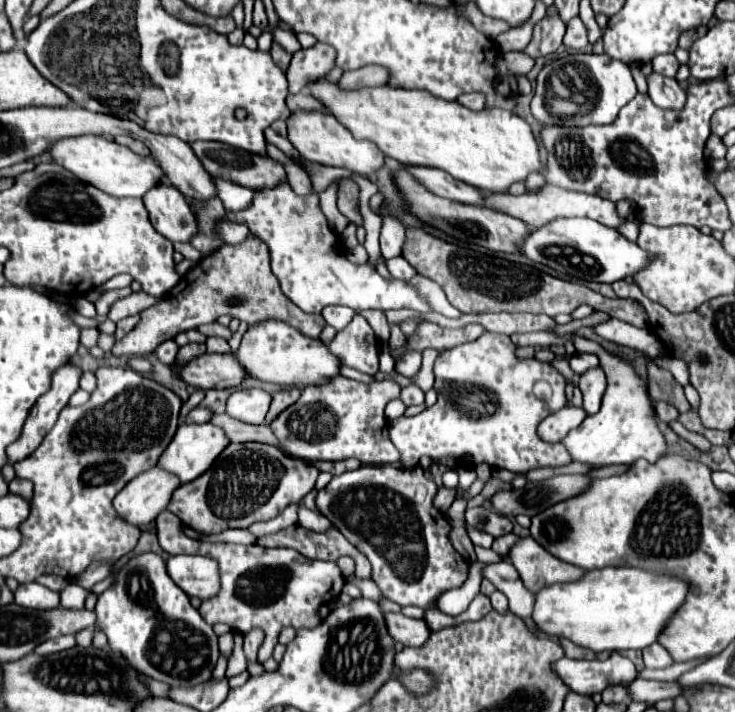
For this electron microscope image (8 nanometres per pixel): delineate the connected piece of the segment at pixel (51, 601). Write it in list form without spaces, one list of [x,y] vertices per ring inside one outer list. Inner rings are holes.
[[[30,582],[30,584],[20,584],[14,592],[14,602],[18,606],[24,608],[38,608],[38,610],[50,610],[50,608],[58,608],[60,606],[60,598],[58,592]]]

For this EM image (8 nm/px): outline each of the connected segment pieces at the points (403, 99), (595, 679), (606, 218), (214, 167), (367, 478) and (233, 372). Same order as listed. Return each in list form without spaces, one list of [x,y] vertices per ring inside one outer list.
[[[318,80],[308,88],[354,138],[374,142],[400,164],[438,168],[486,192],[506,192],[514,182],[526,182],[532,172],[546,172],[528,122],[514,112],[488,108],[474,112],[458,102],[434,98],[424,90],[390,86],[344,92],[336,84]]]
[[[612,652],[604,662],[562,658],[554,662],[554,670],[570,690],[588,696],[604,692],[608,686],[628,684],[638,676],[634,664],[626,656],[620,656],[616,652]]]
[[[546,184],[538,194],[524,194],[524,196],[510,196],[510,194],[486,194],[486,206],[494,208],[494,210],[502,210],[514,218],[520,218],[524,222],[528,222],[530,228],[538,228],[544,226],[546,222],[552,222],[554,218],[572,218],[572,216],[584,216],[584,218],[592,218],[604,226],[610,228],[620,228],[626,220],[618,214],[616,204],[610,200],[602,200],[598,196],[590,196],[584,192],[572,192],[572,190],[564,190],[552,184]]]
[[[194,142],[192,150],[200,158],[202,166],[214,178],[222,178],[222,180],[228,180],[228,182],[234,182],[238,186],[246,186],[246,188],[252,188],[252,190],[262,190],[262,188],[270,188],[270,186],[278,186],[278,184],[286,182],[284,164],[272,160],[266,154],[246,152],[246,150],[232,148],[232,146],[222,144],[222,142]]]
[[[382,464],[382,466],[360,466],[358,470],[352,470],[352,472],[344,472],[344,474],[340,474],[340,476],[334,476],[334,478],[330,480],[330,484],[328,484],[326,488],[322,488],[322,490],[318,492],[318,496],[316,496],[316,506],[318,506],[318,510],[320,510],[320,512],[332,522],[332,526],[336,526],[360,552],[364,552],[364,554],[368,556],[368,560],[370,560],[370,564],[372,564],[372,580],[378,584],[378,588],[382,590],[382,594],[384,594],[386,598],[390,598],[392,602],[400,604],[400,606],[418,606],[418,608],[424,608],[424,620],[428,622],[428,626],[430,626],[432,630],[440,630],[440,628],[452,626],[454,622],[460,624],[460,616],[446,616],[444,612],[438,610],[438,598],[440,598],[444,592],[448,592],[448,590],[460,588],[460,586],[466,582],[466,578],[468,578],[468,564],[466,564],[466,560],[462,558],[462,574],[460,574],[460,554],[454,550],[454,546],[452,546],[452,542],[450,542],[450,530],[452,530],[452,526],[450,526],[448,518],[446,518],[440,510],[436,510],[436,506],[434,506],[434,496],[436,496],[436,492],[438,492],[438,486],[424,476],[424,470],[422,470],[420,466],[416,466],[414,470],[406,470],[406,468],[402,468],[402,466],[396,468],[396,466],[392,466],[392,464],[386,464],[386,466]]]
[[[202,354],[188,362],[180,376],[194,388],[234,388],[246,376],[236,354]]]

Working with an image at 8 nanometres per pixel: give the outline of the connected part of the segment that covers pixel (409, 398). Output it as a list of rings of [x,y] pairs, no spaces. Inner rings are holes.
[[[410,384],[410,386],[402,388],[400,400],[402,400],[406,406],[412,406],[412,404],[424,404],[424,392],[422,392],[416,384]]]

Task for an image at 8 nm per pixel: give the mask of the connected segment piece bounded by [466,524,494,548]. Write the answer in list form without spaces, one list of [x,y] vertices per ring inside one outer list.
[[[466,524],[466,530],[468,530],[468,536],[470,536],[470,540],[472,540],[474,544],[484,546],[484,548],[490,548],[490,546],[492,546],[494,536],[490,536],[488,532],[478,530],[478,528],[474,528],[474,526],[468,526],[468,524]]]

